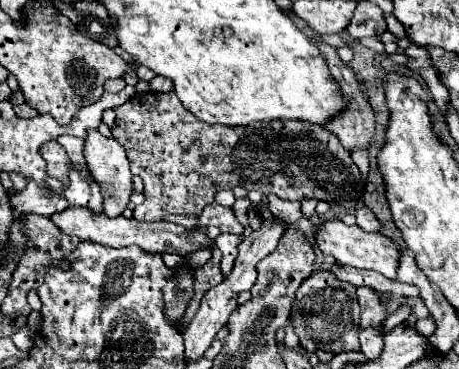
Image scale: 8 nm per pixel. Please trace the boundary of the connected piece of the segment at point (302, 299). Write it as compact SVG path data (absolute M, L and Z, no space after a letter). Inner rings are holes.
M315 269L311 277L307 277L301 287L295 293L295 301L291 307L289 323L295 329L295 335L299 337L299 347L305 349L307 353L315 353L317 349L321 351L331 351L331 353L343 353L343 351L359 351L359 303L355 295L355 285L339 281L329 269Z

